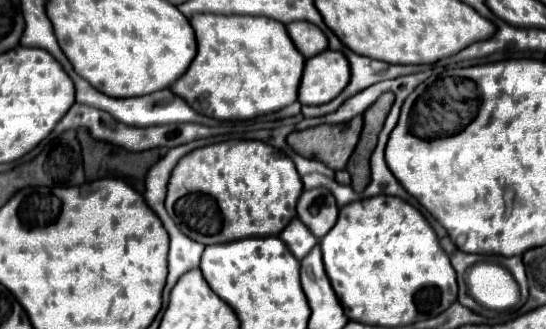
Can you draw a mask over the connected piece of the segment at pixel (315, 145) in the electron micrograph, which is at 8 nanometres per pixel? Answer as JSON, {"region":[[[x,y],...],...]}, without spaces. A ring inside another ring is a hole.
{"region":[[[362,117],[342,125],[318,125],[288,135],[288,145],[306,159],[316,159],[334,171],[342,171],[362,131]]]}

